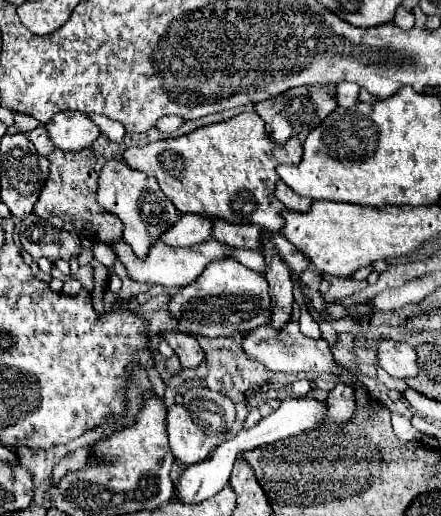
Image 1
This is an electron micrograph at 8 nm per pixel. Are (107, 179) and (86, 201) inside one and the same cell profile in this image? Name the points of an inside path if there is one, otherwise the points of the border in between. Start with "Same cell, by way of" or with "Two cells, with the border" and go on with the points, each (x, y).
Two cells, with the border (98, 174), (96, 200), (106, 212), (110, 212), (110, 214), (117, 216), (122, 221), (124, 225), (122, 238)

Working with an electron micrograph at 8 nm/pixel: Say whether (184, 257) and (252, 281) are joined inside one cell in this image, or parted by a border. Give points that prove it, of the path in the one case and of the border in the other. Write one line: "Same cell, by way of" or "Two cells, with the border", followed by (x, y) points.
Two cells, with the border (174, 289), (195, 282), (196, 278), (203, 274), (204, 268), (210, 262), (222, 260), (222, 258), (233, 258), (246, 266), (246, 268), (265, 275)

